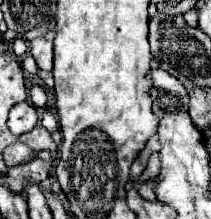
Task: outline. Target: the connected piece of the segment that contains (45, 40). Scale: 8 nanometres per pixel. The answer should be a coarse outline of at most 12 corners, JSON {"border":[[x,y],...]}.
{"border":[[55,31],[34,39],[30,53],[38,67],[52,71]]}

